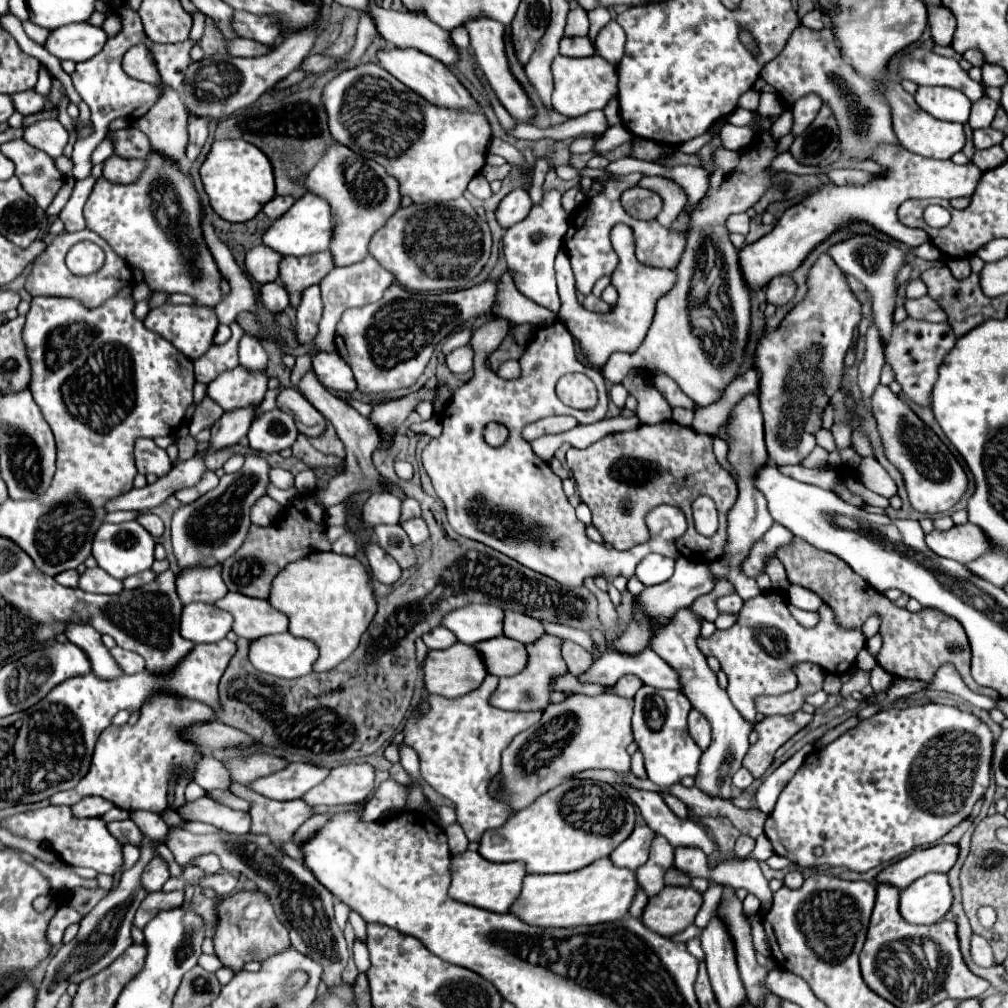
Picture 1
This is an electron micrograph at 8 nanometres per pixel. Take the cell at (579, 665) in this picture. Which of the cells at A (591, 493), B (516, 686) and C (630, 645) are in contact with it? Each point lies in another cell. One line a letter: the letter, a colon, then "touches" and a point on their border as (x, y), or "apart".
A: apart
B: touches (563, 657)
C: apart

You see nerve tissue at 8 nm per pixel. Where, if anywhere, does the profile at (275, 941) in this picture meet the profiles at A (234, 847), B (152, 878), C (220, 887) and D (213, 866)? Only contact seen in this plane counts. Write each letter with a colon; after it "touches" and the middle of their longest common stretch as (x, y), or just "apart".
A: touches (276, 912)
B: apart
C: touches (225, 895)
D: apart

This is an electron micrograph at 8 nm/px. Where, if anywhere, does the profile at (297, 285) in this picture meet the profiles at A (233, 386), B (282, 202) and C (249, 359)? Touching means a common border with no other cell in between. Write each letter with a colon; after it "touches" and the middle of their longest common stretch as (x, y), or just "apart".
A: apart
B: apart
C: apart

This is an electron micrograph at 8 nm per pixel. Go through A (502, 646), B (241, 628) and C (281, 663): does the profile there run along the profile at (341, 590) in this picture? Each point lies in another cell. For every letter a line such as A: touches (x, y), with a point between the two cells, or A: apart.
A: apart
B: touches (279, 611)
C: touches (310, 641)

